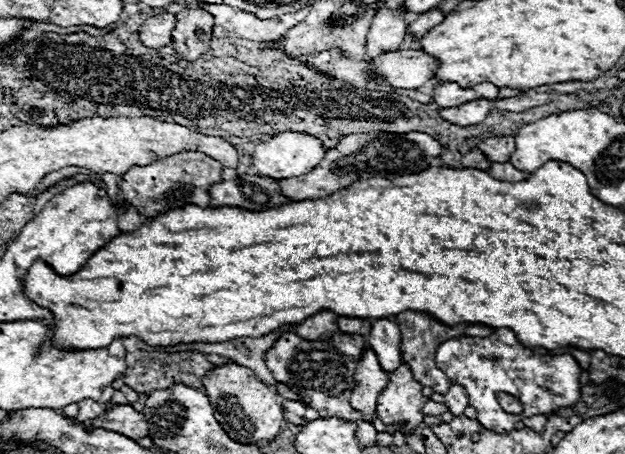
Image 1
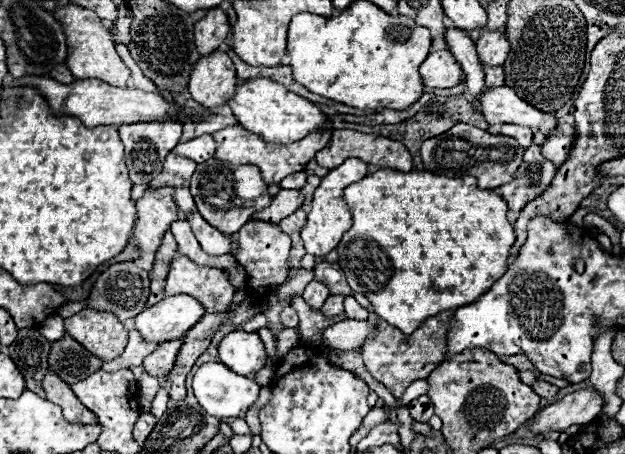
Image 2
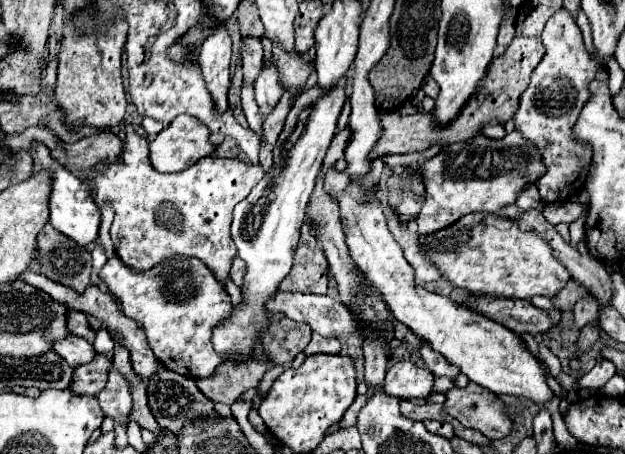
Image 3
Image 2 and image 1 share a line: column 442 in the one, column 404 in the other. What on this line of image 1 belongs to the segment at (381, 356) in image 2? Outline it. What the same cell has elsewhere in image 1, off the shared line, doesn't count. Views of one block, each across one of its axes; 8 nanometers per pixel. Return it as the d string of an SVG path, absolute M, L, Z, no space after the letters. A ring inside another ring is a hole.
M402 312L396 316L396 322L400 326L400 332L402 332L402 360L406 364L410 364L410 370L414 374L414 378L422 384L422 386L430 386L434 392L438 394L444 394L452 382L448 380L446 374L442 374L442 370L436 368L434 364L434 354L436 354L436 348L444 342L444 340L450 340L454 336L462 336L468 328L468 324L456 324L456 326L446 326L442 324L440 320L436 320L434 316L426 314L426 312Z

